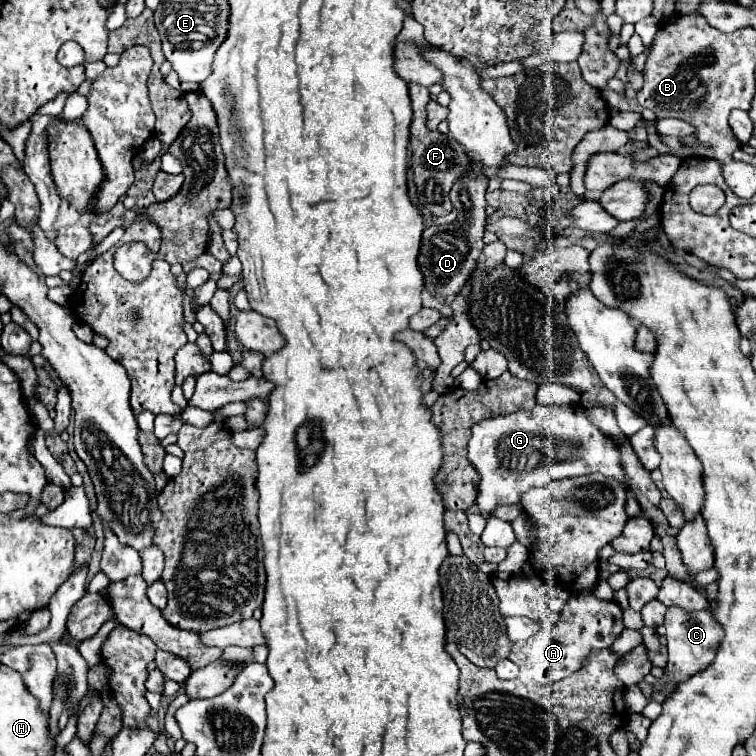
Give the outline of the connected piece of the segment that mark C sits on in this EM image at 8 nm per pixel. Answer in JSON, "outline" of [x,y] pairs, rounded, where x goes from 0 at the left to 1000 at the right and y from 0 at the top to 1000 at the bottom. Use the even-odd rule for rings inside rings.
{"outline":[[[884,806],[881,811],[881,843],[884,843],[884,880],[878,885],[878,896],[870,898],[862,906],[862,925],[876,930],[881,927],[881,917],[878,909],[884,903],[905,903],[910,901],[915,893],[931,888],[937,880],[942,880],[944,864],[952,853],[952,845],[958,843],[958,835],[952,832],[952,827],[947,827],[942,821],[942,811],[939,808],[905,808],[905,806]]]}

